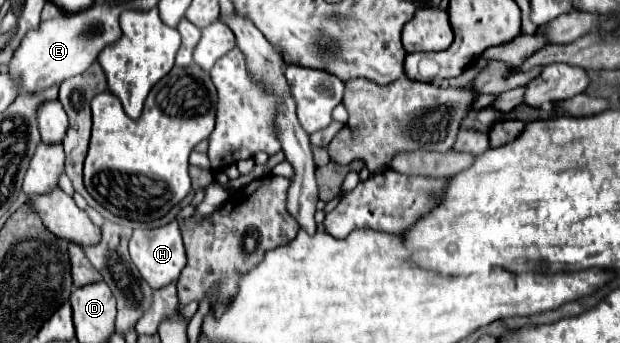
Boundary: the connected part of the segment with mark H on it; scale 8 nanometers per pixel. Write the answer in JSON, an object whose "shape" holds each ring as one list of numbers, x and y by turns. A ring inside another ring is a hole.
{"shape":[[171,221,169,225,163,225,159,229,135,229,135,233,129,241,129,253,131,253,131,261,135,263,141,277,149,283,151,289,161,289,161,287,177,281,183,267,187,265,185,247,183,247,183,239,181,239,177,221]]}

